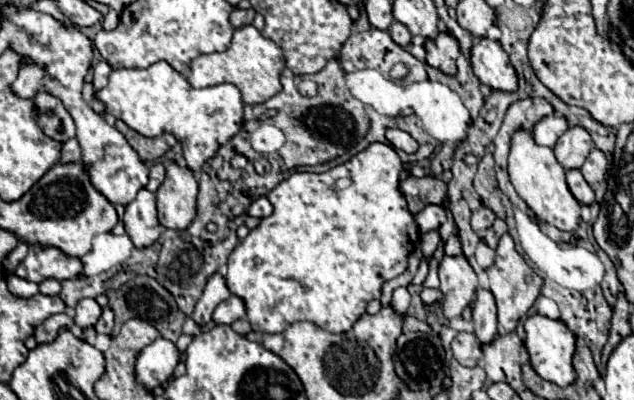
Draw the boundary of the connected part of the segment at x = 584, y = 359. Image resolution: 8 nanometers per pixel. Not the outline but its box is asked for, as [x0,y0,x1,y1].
[573,340,601,384]

